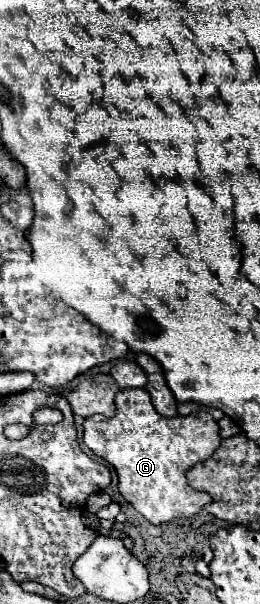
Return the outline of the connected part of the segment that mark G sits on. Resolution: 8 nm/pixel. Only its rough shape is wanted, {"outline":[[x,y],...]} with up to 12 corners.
{"outline":[[146,389],[84,421],[122,497],[152,525],[210,495],[186,471],[220,445],[208,411],[162,417]]}

